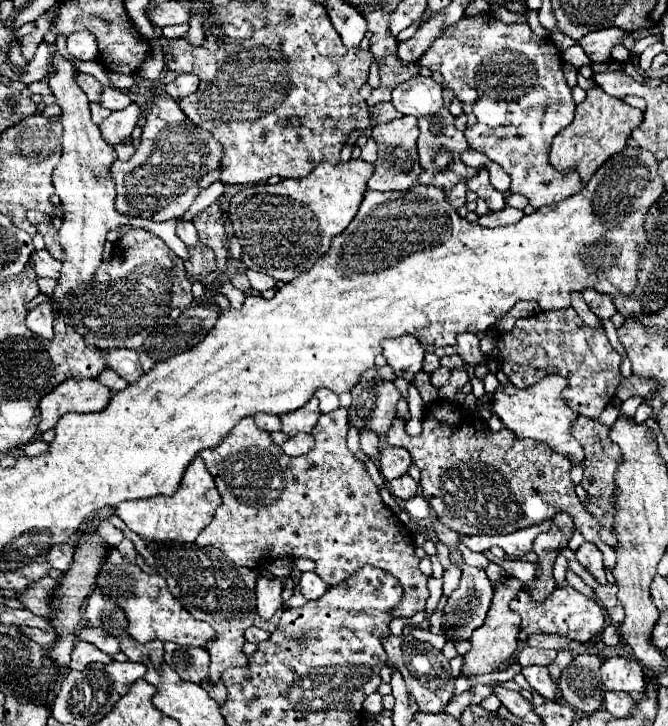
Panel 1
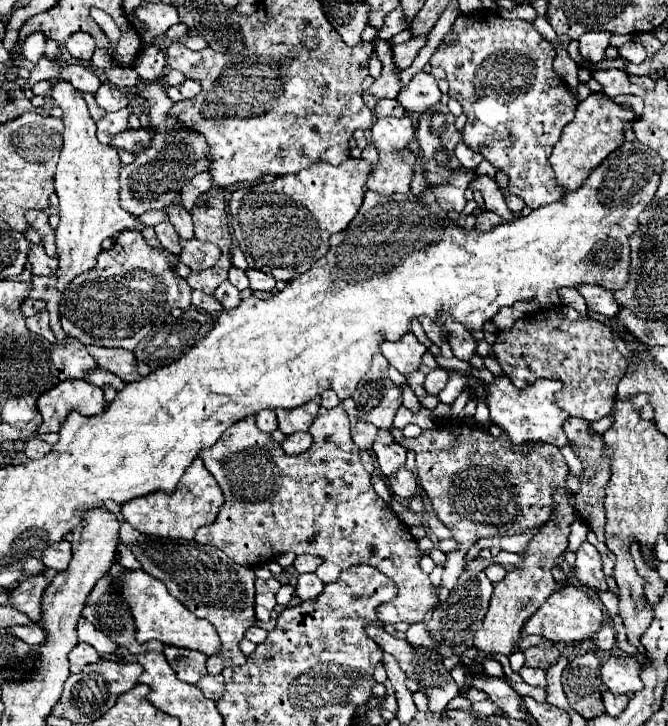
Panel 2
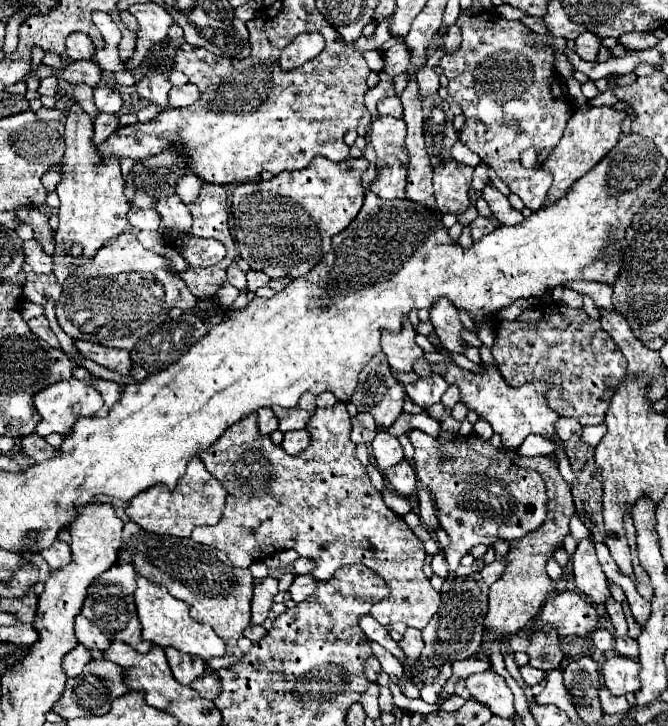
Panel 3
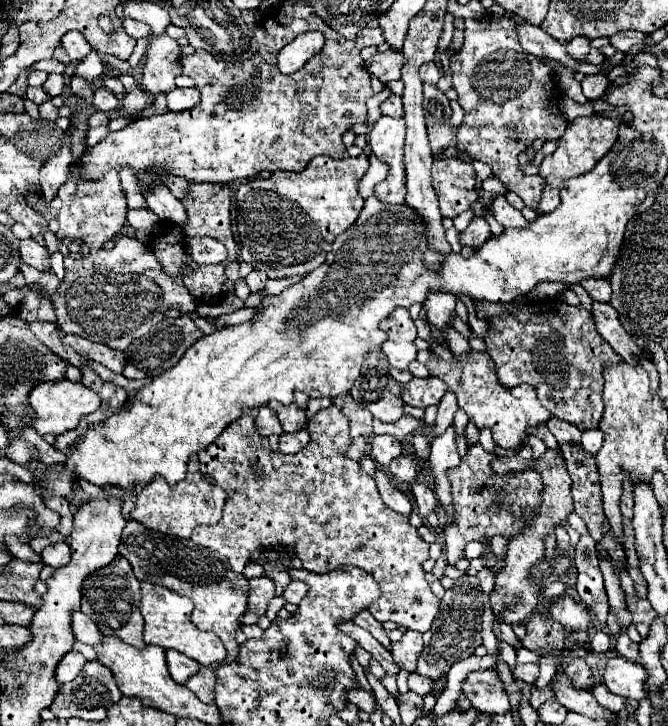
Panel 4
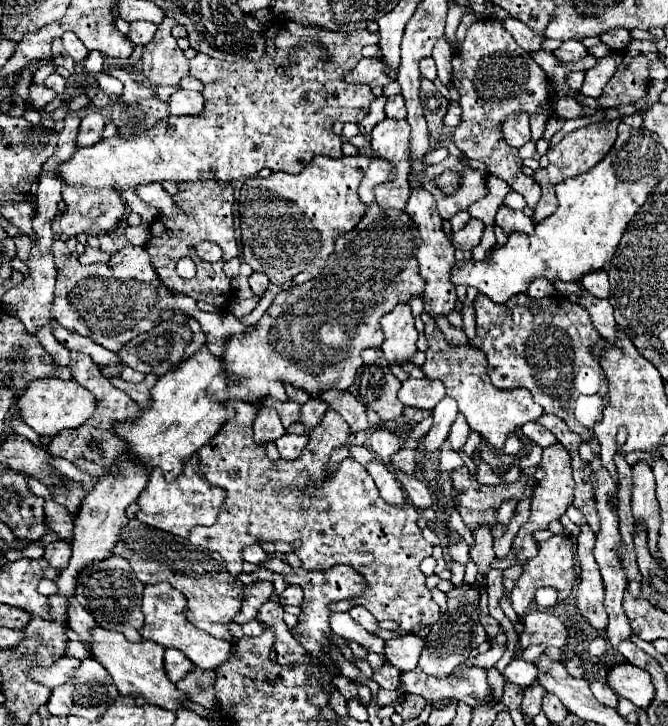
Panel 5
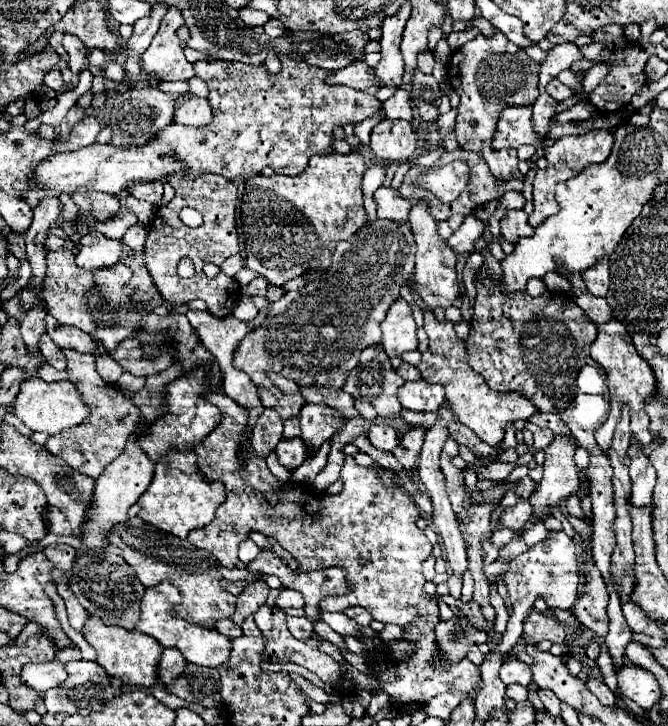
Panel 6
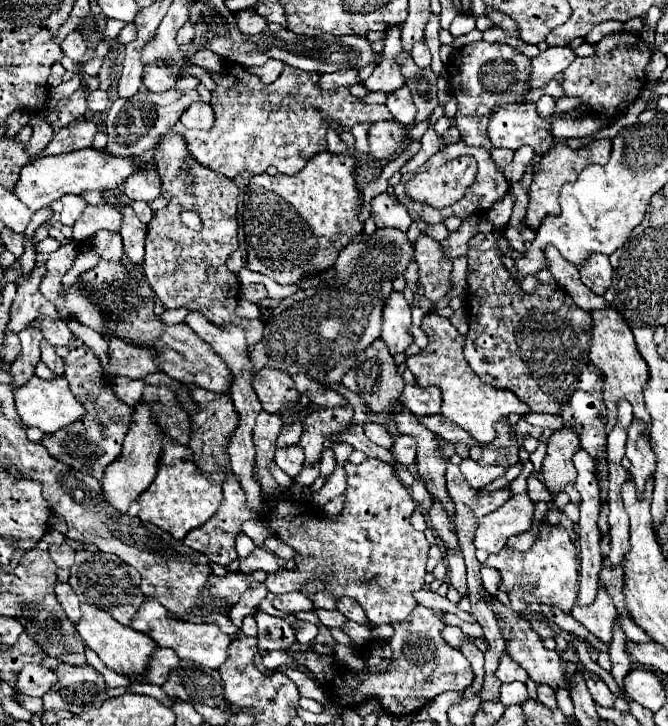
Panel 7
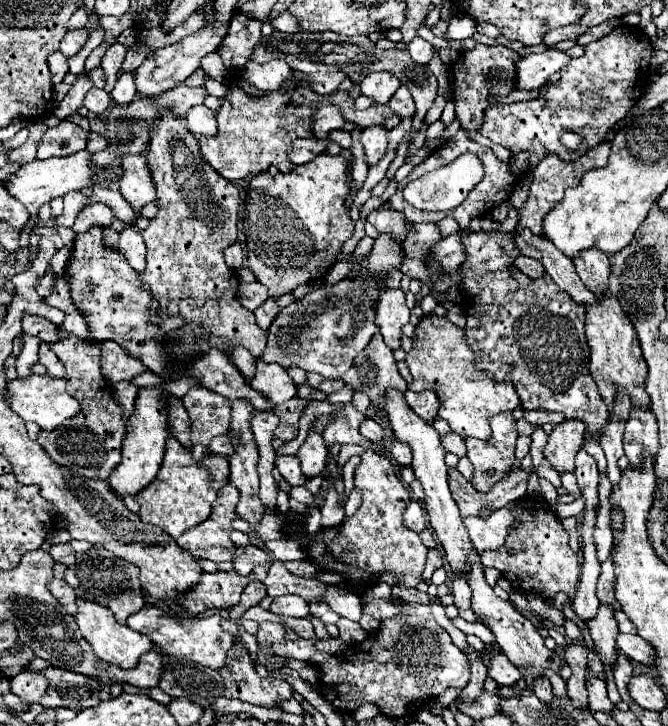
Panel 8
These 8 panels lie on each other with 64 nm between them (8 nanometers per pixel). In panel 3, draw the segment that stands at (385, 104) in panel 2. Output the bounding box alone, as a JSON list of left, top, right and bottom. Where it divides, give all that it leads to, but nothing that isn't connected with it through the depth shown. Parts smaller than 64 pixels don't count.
[378,96,402,118]

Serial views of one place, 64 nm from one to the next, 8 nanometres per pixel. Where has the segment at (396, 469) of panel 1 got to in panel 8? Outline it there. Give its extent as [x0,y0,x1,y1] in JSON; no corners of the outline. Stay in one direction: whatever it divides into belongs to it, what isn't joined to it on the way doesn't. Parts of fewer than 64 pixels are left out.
[362,418,384,442]

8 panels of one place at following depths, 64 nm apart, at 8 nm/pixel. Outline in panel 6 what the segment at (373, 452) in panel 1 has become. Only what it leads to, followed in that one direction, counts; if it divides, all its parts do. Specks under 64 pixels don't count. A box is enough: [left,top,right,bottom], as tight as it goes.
[302,388,360,420]

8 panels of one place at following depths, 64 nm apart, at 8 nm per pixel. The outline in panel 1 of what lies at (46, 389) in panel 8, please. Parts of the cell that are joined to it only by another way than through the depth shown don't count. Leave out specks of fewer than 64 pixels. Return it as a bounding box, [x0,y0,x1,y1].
[40,378,112,432]

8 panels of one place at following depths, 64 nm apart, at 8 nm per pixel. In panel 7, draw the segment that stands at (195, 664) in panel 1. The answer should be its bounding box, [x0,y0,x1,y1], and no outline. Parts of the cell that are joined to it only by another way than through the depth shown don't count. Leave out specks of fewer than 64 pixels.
[142,648,180,686]

